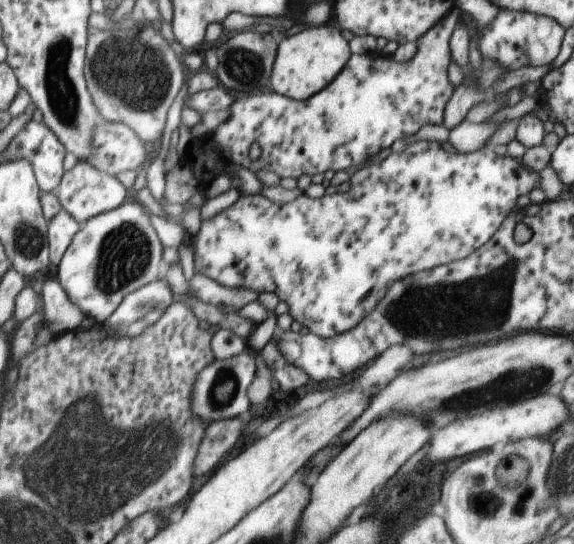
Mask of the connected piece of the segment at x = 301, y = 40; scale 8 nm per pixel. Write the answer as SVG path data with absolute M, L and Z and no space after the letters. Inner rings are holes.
M331 24L308 26L302 32L280 41L280 51L274 67L271 89L296 101L311 99L323 91L351 58L347 40L339 28Z

